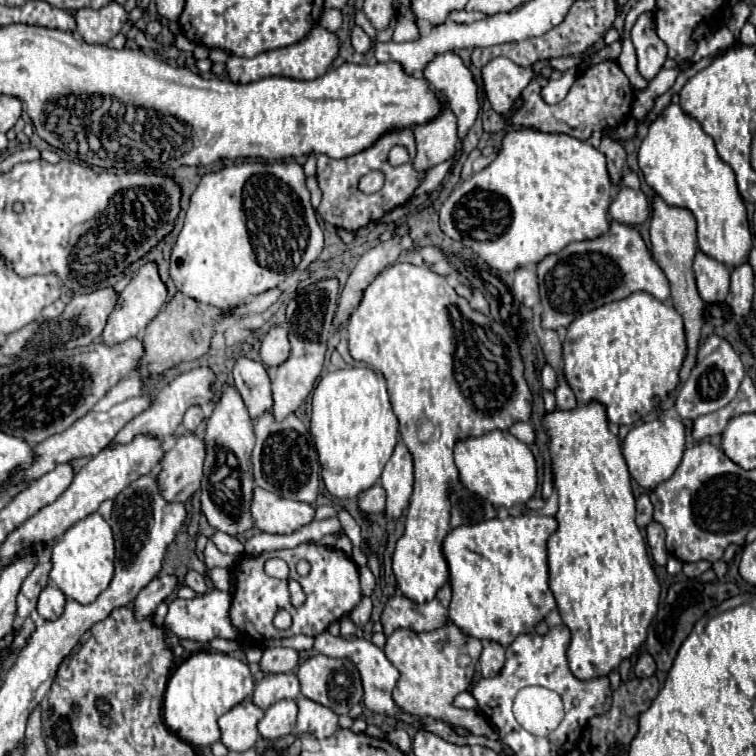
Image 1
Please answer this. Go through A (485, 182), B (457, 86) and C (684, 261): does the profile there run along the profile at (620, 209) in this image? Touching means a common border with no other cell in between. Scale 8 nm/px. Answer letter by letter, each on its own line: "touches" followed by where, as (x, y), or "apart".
A: touches (607, 211)
B: apart
C: touches (650, 209)

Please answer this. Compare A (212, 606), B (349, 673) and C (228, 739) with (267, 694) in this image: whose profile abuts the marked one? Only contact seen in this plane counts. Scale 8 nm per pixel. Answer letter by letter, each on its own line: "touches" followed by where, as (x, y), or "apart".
A: apart
B: touches (299, 682)
C: touches (256, 704)

